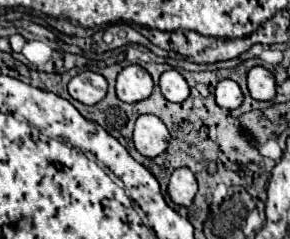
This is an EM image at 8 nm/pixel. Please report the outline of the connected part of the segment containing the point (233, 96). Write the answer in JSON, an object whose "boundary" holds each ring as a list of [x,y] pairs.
{"boundary":[[[229,78],[227,80],[219,80],[219,84],[215,86],[215,102],[221,108],[229,108],[229,110],[239,108],[241,102],[243,102],[243,92],[237,86],[237,82],[233,82]]]}

